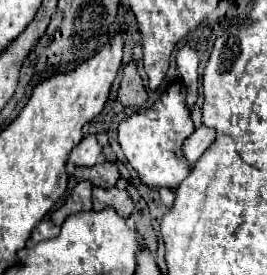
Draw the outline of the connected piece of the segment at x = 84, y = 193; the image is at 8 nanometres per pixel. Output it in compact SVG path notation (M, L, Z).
M79 182L71 194L67 196L67 200L49 214L49 220L55 224L55 226L61 226L63 220L69 216L69 214L75 214L75 212L81 212L81 210L91 210L91 188L93 184L91 182Z

